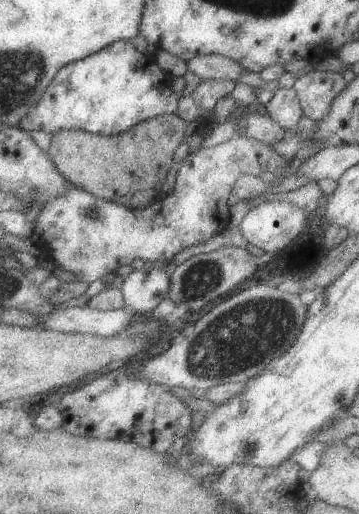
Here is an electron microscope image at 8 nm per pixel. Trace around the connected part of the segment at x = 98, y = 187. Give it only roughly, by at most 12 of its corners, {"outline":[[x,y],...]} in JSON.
{"outline":[[176,114],[106,136],[63,130],[48,155],[95,197],[165,182],[188,123]]}

